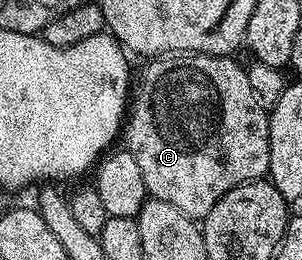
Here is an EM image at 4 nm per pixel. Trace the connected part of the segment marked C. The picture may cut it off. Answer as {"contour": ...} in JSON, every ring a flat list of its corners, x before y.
{"contour":[[170,53,165,57,155,58,146,67,146,72,142,75,142,84,138,87,138,96,133,96,132,106,128,111,128,118,124,123,125,146,136,157,136,165,140,165,140,174,144,176,144,185,147,192,153,198,160,201,168,201,168,205,176,205,180,213,184,213,188,218,201,221,206,218,207,213,236,185,241,183,251,183,253,179,263,178,270,170,270,117,267,108,262,108,262,103,258,100,258,95,254,92,254,87,250,84,250,79,246,76,246,71,237,63,237,58,224,55,199,55,197,53]]}

